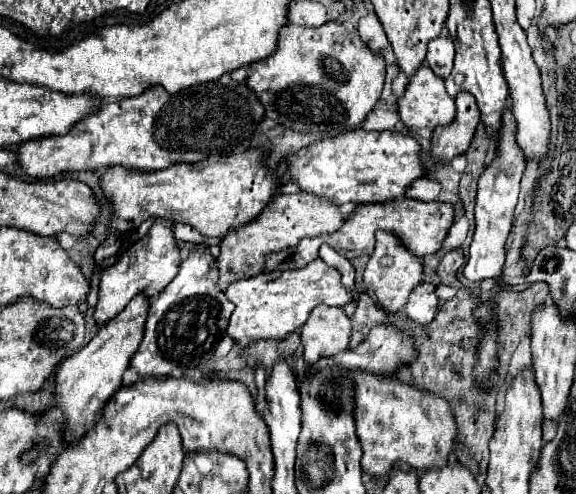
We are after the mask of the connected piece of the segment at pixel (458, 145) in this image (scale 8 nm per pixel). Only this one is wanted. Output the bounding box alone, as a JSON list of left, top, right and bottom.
[432,92,480,162]

